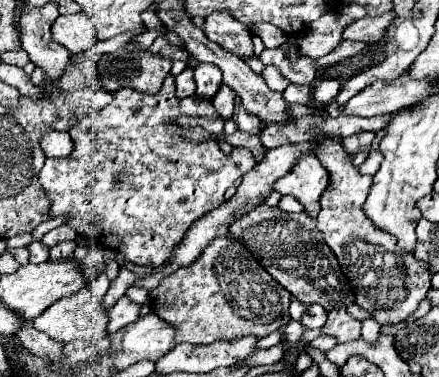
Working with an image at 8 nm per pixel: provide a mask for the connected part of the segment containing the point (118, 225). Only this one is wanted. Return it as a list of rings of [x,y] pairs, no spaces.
[[[172,74],[166,76],[156,94],[142,94],[130,88],[114,92],[114,100],[104,110],[86,114],[70,126],[74,150],[64,158],[46,158],[44,168],[38,174],[38,180],[52,202],[50,218],[66,216],[66,226],[74,228],[80,236],[92,236],[98,242],[106,242],[106,248],[124,254],[128,262],[152,268],[162,266],[192,222],[218,208],[226,200],[224,192],[256,166],[248,148],[234,148],[232,154],[226,156],[214,138],[200,142],[184,138],[184,128],[176,122],[178,116],[186,114],[216,120],[220,114],[208,98],[178,98],[174,92],[176,84]]]

